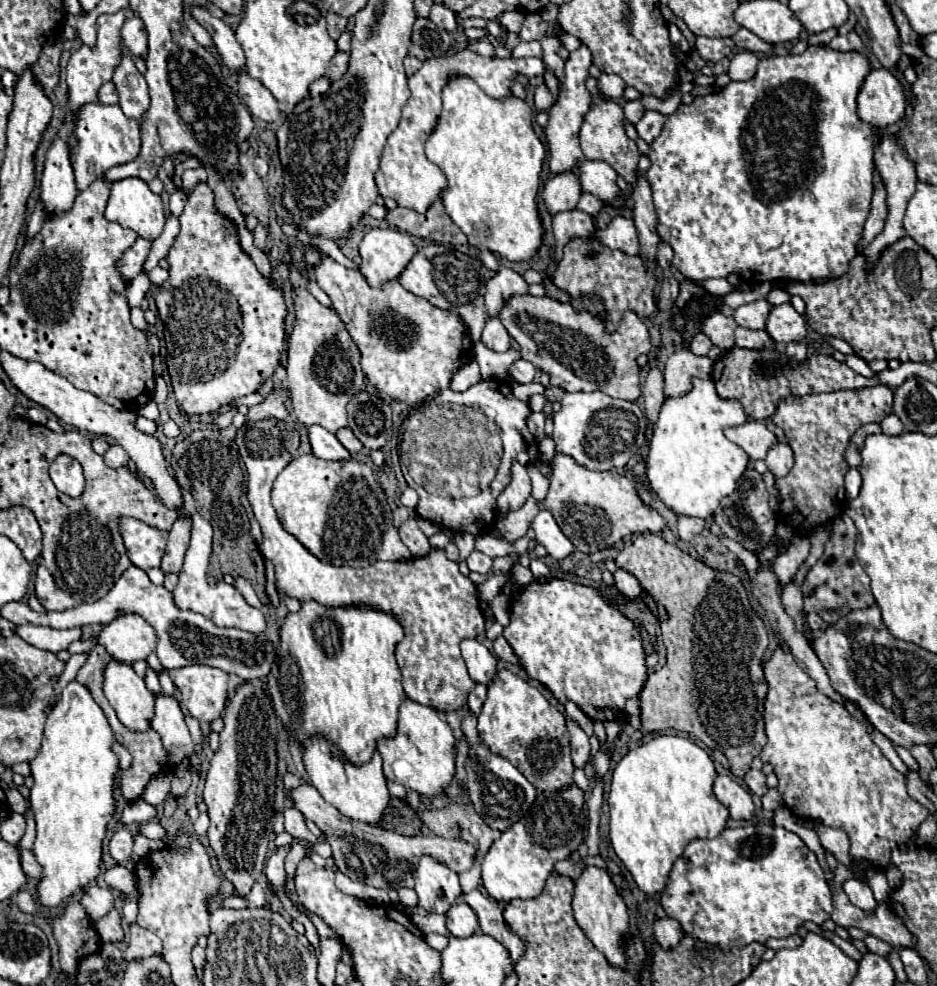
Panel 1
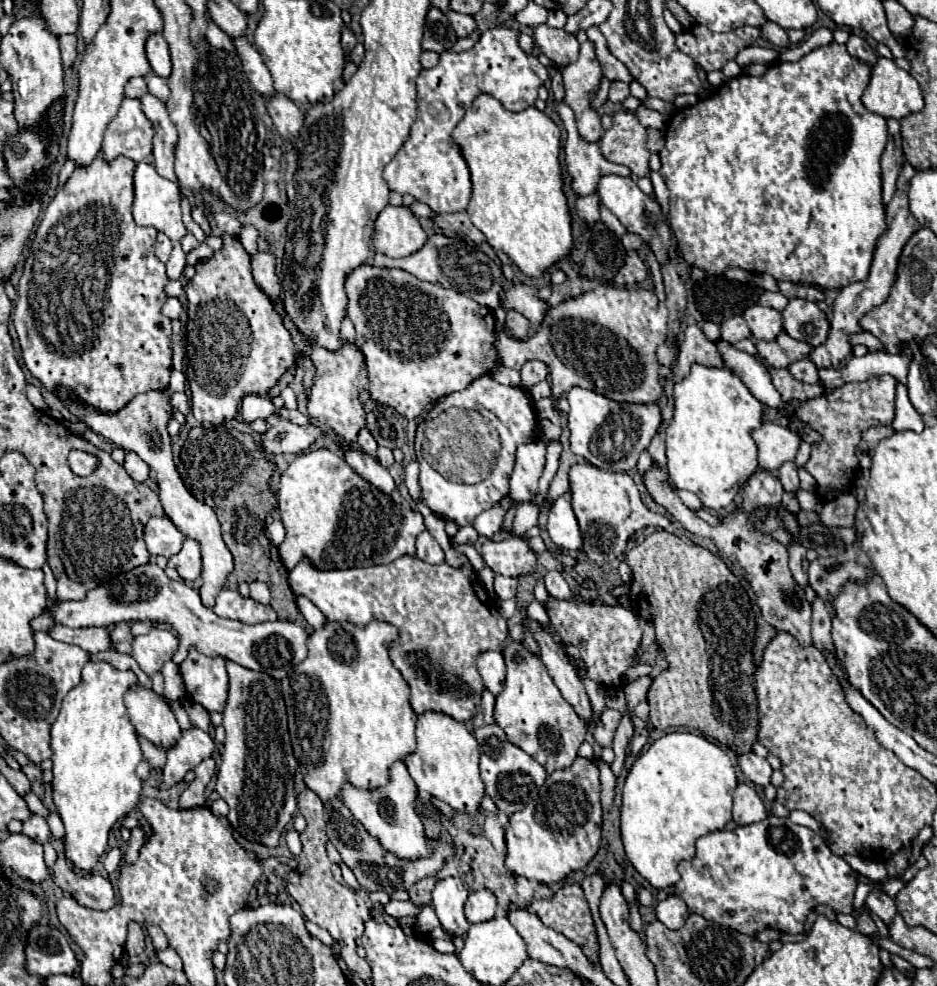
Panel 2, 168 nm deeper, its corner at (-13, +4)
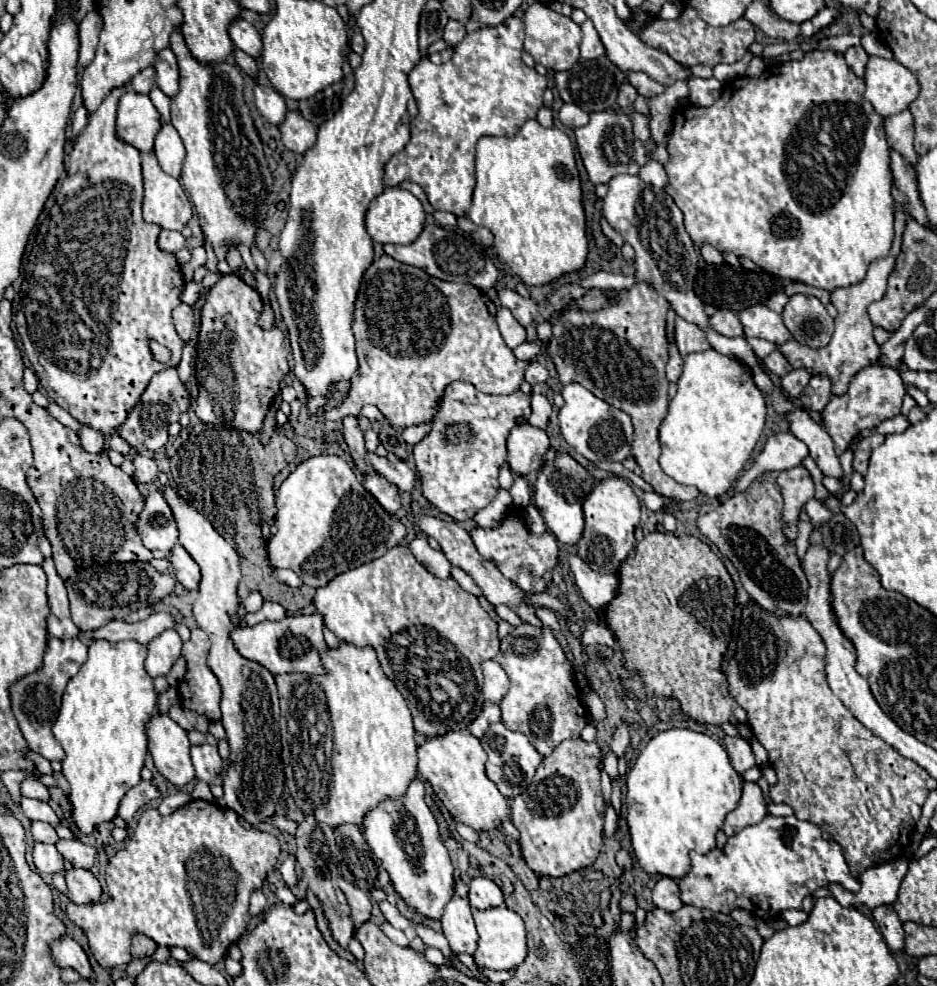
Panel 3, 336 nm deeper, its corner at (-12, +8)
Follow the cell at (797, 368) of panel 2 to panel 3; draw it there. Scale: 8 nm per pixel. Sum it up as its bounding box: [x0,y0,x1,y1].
[781,369,811,401]

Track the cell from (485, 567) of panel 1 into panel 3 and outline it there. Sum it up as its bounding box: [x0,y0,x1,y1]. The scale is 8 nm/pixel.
[469,511,559,593]

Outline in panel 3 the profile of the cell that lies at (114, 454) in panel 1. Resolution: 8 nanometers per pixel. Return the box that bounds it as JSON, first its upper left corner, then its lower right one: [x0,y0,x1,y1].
[133,455,157,483]

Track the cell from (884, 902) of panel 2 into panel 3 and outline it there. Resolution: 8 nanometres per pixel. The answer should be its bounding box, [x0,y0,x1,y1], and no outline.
[873,905,905,953]

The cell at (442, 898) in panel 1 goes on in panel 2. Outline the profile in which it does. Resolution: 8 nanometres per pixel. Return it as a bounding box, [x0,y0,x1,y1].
[432,877,470,935]

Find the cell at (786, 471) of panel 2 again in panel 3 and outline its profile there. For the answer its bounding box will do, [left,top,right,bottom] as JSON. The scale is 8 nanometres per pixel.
[777,465,815,539]

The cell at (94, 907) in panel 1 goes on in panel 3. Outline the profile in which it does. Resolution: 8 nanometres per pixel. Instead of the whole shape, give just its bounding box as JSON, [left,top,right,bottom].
[65,869,101,905]

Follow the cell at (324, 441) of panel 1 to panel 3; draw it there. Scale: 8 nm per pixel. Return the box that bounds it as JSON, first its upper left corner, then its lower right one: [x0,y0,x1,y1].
[365,477,401,515]

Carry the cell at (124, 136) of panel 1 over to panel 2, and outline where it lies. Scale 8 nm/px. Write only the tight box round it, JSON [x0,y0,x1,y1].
[102,99,154,163]

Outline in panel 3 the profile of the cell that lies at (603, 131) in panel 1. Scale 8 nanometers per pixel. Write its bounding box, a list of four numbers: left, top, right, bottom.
[631,113,651,141]

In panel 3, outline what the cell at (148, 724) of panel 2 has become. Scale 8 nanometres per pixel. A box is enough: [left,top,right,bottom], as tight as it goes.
[147,713,195,787]

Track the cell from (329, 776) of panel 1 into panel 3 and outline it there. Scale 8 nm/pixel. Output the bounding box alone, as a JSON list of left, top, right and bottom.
[363,779,453,921]

